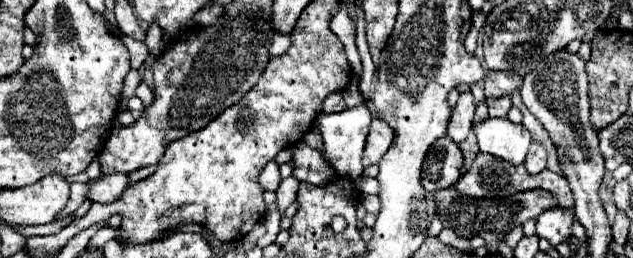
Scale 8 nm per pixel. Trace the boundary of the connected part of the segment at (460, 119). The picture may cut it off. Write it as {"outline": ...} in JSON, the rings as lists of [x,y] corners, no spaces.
{"outline":[[[470,92],[460,94],[456,108],[452,110],[452,118],[448,124],[448,136],[458,144],[462,140],[466,140],[470,128],[472,128],[472,118],[474,118],[474,110],[476,110],[476,102],[474,96]]]}

